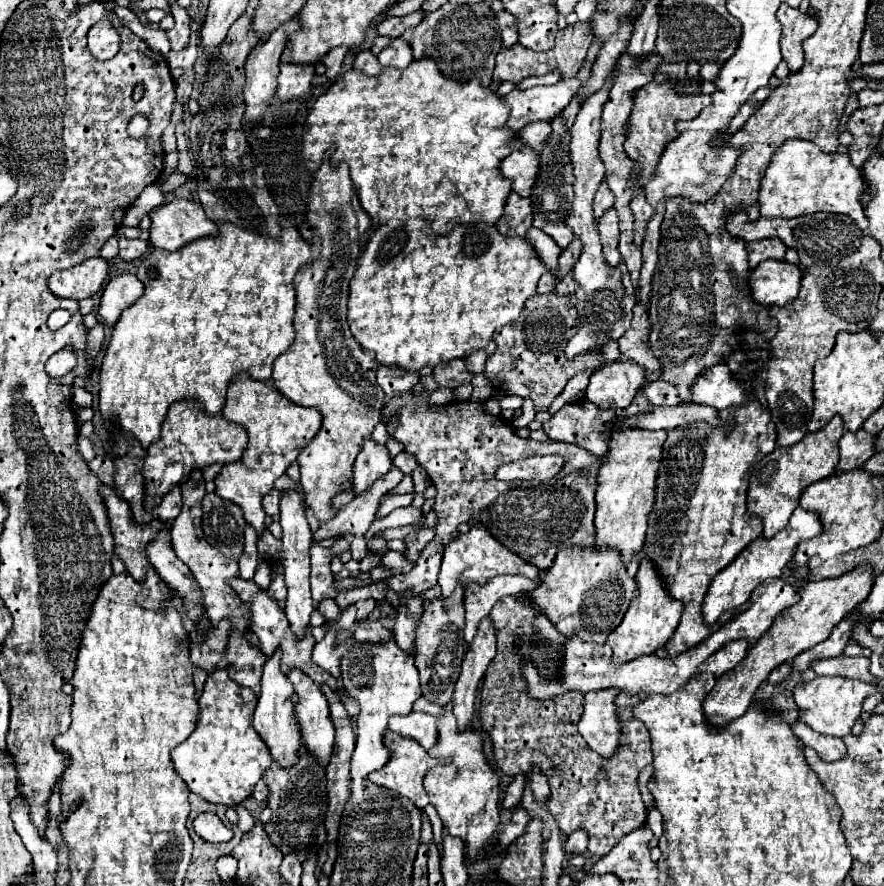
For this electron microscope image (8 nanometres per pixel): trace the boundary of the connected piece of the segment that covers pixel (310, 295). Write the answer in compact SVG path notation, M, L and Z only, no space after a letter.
M331 147L321 167L311 177L311 191L309 191L309 221L319 233L321 251L315 259L305 263L297 277L295 277L295 291L297 291L297 305L295 305L295 317L293 317L293 329L295 329L295 341L281 357L277 357L273 365L273 385L293 403L303 407L315 407L323 415L323 425L319 433L305 445L303 453L297 457L301 465L301 487L305 491L305 501L311 507L313 515L325 523L337 515L337 509L333 507L333 497L339 495L339 491L353 491L353 463L359 455L359 449L363 447L365 437L369 437L375 429L375 425L381 421L381 409L385 405L385 393L379 389L375 381L375 373L379 365L375 365L375 353L367 353L359 349L355 337L351 337L349 325L347 325L347 297L349 297L349 281L357 269L359 251L361 251L361 235L371 227L371 217L363 213L363 207L359 205L359 197L355 197L355 187L351 185L349 167L347 163L339 163L337 167L331 165L331 153L335 147Z

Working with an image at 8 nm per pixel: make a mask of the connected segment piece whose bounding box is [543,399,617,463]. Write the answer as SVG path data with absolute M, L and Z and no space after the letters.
M583 399L581 403L565 403L561 411L557 411L547 423L543 423L543 431L551 441L563 441L583 447L601 463L607 457L607 445L611 443L611 433L607 433L603 425L607 425L607 421L615 421L615 417L617 417L615 411L601 411L595 403Z

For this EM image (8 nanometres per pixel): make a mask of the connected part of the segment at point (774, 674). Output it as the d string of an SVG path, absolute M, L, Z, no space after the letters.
M785 661L785 663L781 663L777 669L773 669L771 671L771 675L769 675L769 683L779 683L779 681L783 681L787 675L789 675L789 671L791 671L791 661Z

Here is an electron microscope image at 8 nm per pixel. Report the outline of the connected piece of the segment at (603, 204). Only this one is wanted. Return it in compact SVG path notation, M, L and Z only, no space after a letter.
M603 181L595 199L593 199L593 209L595 209L595 219L599 219L607 209L613 207L613 201L615 201L615 195L611 193L609 185Z

